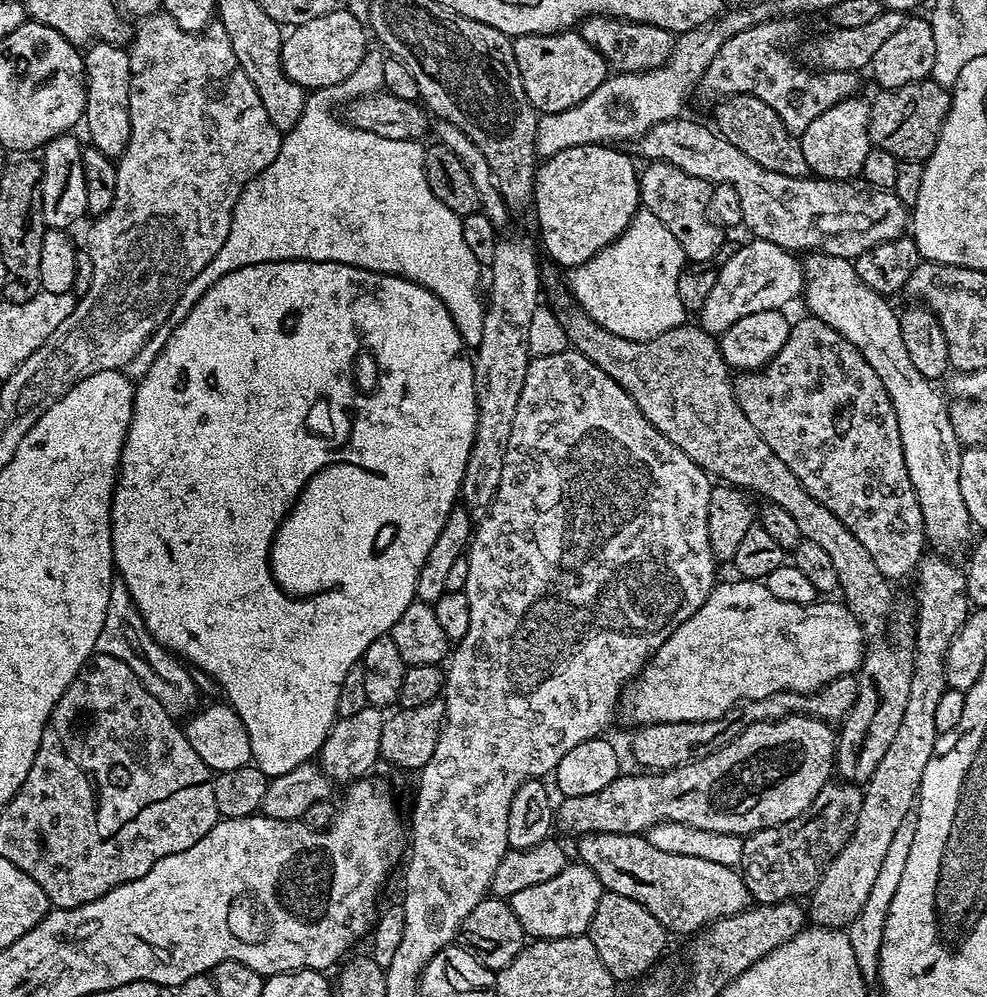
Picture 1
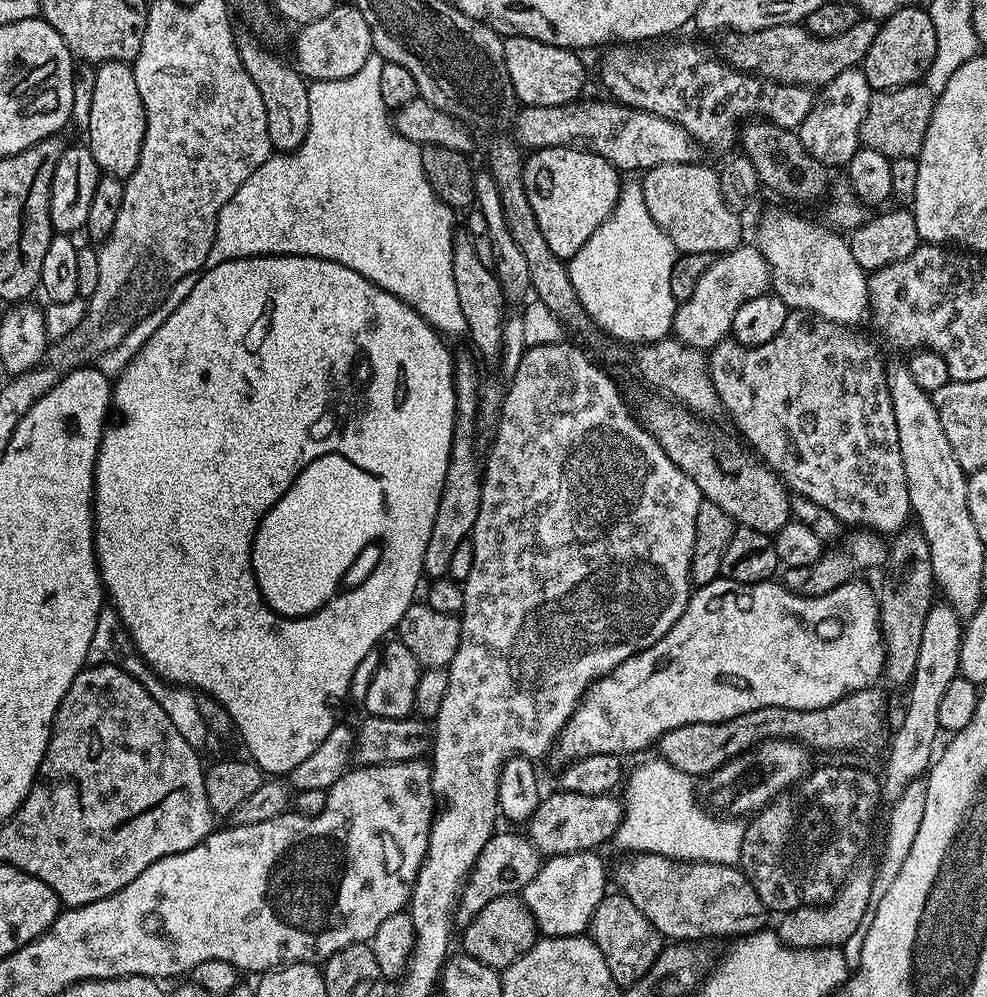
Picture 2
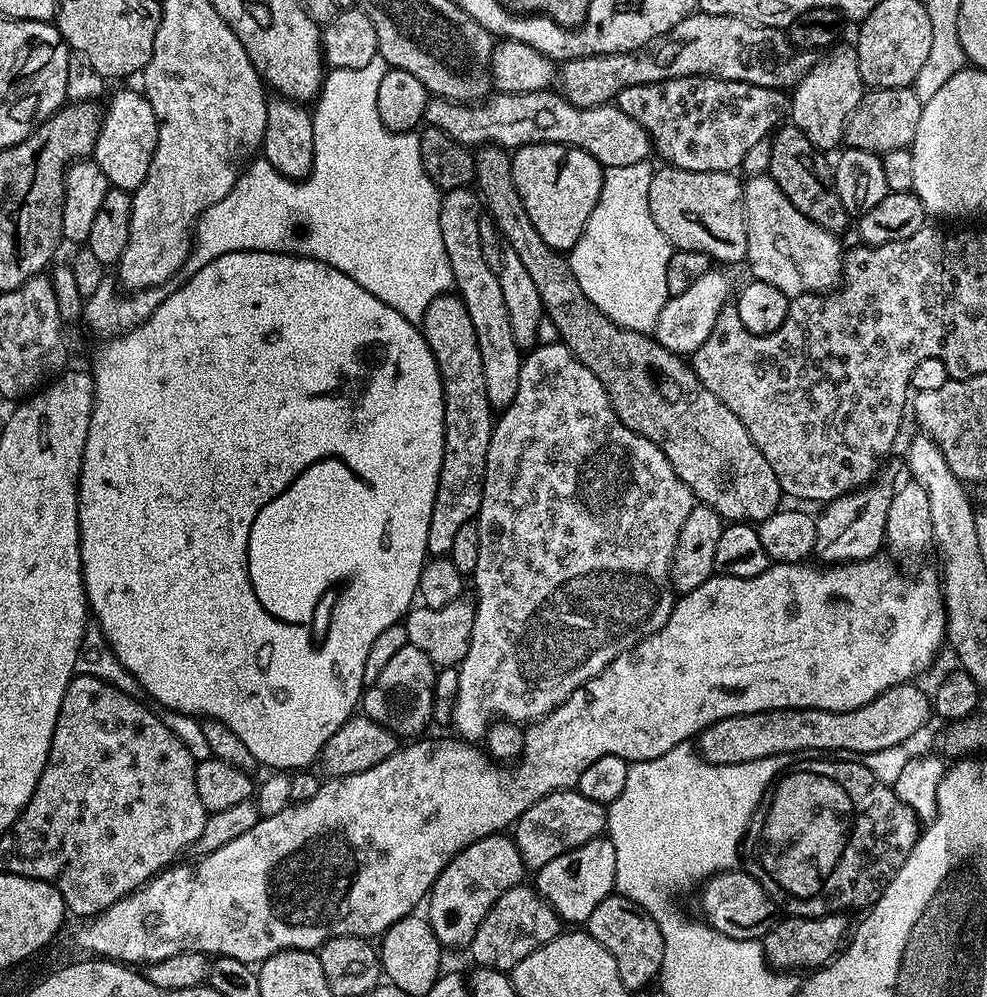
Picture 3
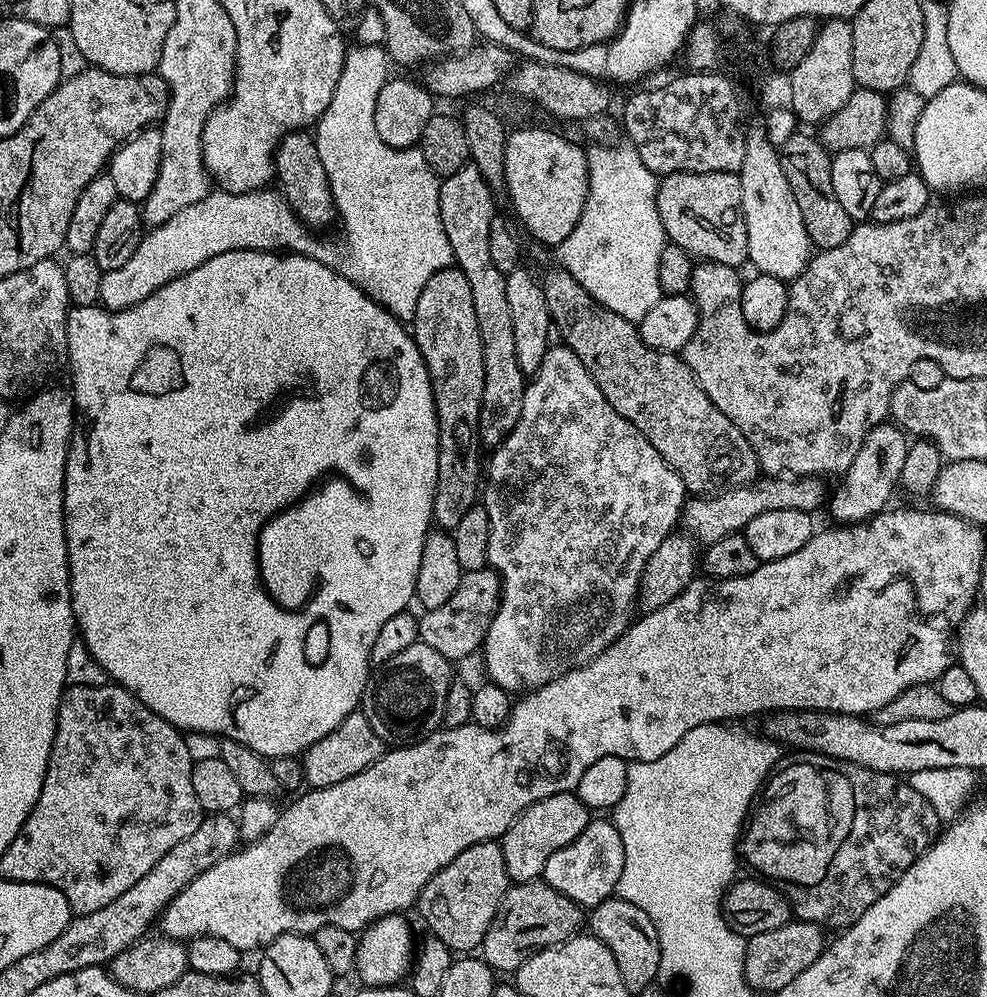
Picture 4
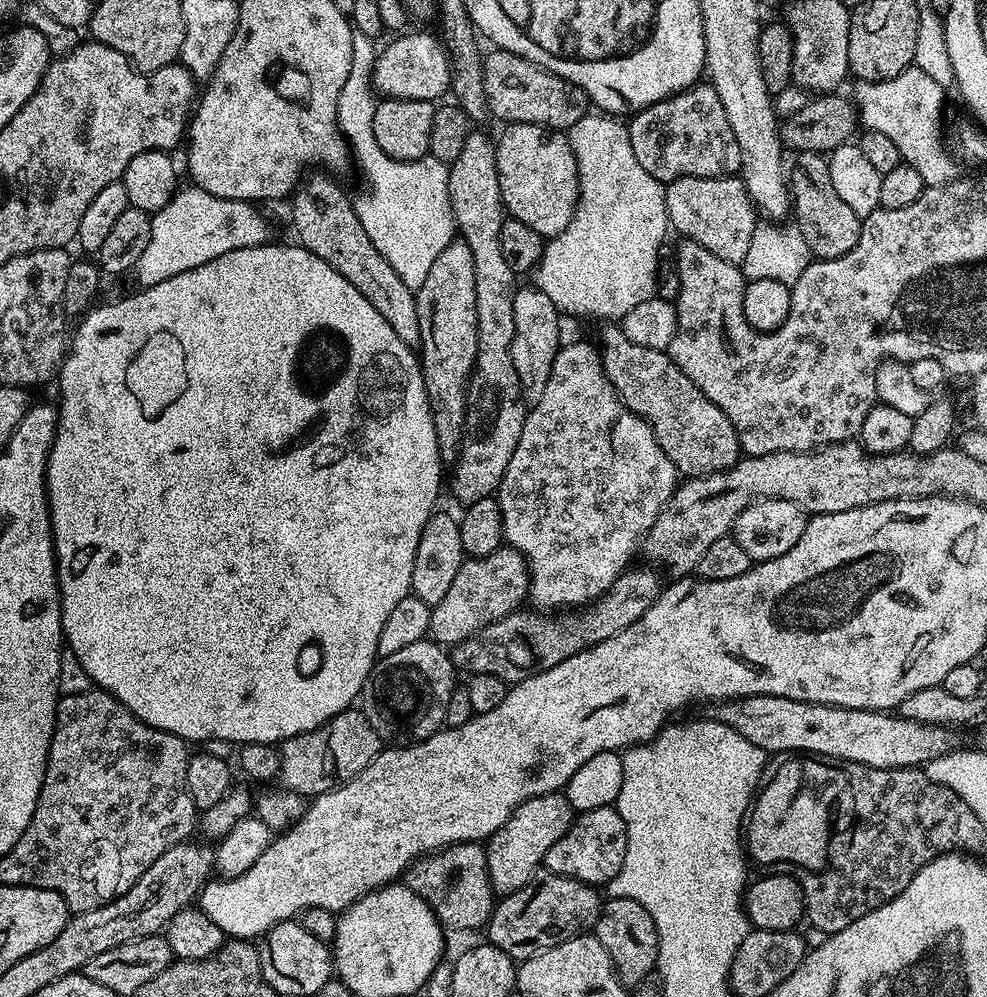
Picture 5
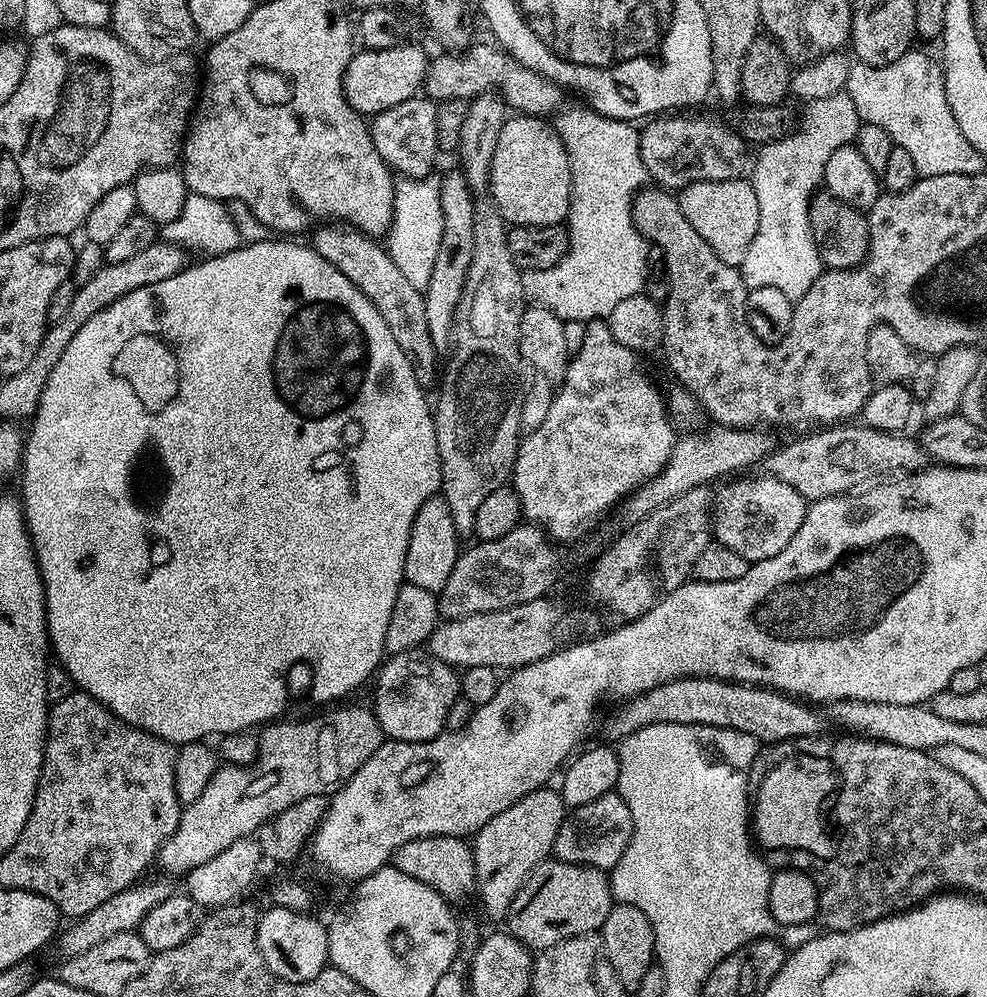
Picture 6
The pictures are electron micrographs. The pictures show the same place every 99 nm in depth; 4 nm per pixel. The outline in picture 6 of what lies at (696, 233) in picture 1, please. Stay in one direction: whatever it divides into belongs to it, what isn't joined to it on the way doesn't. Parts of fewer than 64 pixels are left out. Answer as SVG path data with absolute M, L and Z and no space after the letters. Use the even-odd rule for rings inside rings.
M744 178L694 182L679 189L678 199L682 214L686 214L690 226L698 230L706 246L710 246L710 250L714 250L714 254L718 254L726 266L739 268L750 250L750 242L754 242L754 234L758 234L758 194L754 194L751 183Z

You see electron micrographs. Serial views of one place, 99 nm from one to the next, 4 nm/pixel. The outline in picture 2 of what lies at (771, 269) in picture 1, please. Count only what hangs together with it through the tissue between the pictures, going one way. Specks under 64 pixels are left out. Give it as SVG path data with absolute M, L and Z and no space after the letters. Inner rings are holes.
M741 246L717 255L716 260L702 274L698 287L690 298L679 301L676 305L672 332L675 339L681 340L686 346L694 346L701 350L711 350L722 343L731 333L734 314L742 310L750 298L765 295L770 288L768 263L760 249L755 246Z

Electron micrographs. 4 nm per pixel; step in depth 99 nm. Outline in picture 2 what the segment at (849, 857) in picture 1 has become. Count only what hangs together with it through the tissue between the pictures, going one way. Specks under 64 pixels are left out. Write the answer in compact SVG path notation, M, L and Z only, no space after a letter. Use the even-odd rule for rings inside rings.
M946 602L933 603L926 614L926 626L922 626L922 646L918 646L918 666L912 675L912 683L906 688L908 705L892 736L892 745L888 748L888 765L882 775L882 792L885 797L900 796L910 781L921 779L927 773L934 759L937 751L936 735L942 732L938 722L938 705L944 697L946 686L950 686L960 671L959 646L964 629L962 617ZM861 862L856 865L840 891L836 893L829 904L814 908L799 908L793 912L783 913L779 917L780 925L774 928L780 941L792 948L840 948L850 938L850 934L861 931L870 916L874 904L872 887L876 869L870 863Z

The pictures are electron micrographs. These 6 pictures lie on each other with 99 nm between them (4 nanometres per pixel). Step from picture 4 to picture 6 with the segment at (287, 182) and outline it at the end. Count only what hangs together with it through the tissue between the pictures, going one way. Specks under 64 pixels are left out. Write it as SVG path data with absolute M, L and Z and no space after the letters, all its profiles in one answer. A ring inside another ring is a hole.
M324 222L311 233L310 247L334 270L346 274L354 286L382 314L382 322L386 322L394 342L406 354L406 362L410 362L410 370L414 370L414 378L418 378L420 387L428 390L438 380L438 353L434 346L434 338L430 338L430 325L426 322L426 302L423 291L415 288L406 279L406 274L398 270L394 258L390 258L387 247L379 239L359 232L357 228L339 222ZM317 231L317 232L316 232ZM316 232L316 233L315 233ZM313 235L313 236L312 236ZM437 372L437 376L436 376Z

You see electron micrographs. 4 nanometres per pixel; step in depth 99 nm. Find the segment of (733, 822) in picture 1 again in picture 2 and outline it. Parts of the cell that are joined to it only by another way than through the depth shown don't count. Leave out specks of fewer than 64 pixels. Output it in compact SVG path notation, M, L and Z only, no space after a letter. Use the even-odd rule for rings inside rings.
M763 740L707 777L707 807L728 818L751 817L777 796L783 796L799 785L813 767L811 755L813 753L797 740ZM555 790L543 797L538 810L527 823L526 835L532 845L545 857L590 852L599 849L615 837L618 826L624 817L624 805L616 794L574 794Z

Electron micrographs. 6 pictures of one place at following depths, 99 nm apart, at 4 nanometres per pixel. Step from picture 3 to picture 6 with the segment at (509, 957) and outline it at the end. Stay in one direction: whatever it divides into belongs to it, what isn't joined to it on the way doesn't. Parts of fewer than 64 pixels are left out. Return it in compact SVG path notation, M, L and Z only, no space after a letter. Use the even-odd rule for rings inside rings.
M549 858L533 870L522 890L518 890L506 917L506 931L529 950L549 948L575 936L599 933L613 903L612 882L605 869Z

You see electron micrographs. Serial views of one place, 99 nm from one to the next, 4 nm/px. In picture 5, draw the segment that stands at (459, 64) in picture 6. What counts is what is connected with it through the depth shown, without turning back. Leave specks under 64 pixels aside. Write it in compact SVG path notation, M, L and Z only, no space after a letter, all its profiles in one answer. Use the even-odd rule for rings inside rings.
M492 50L483 57L485 94L493 117L508 124L533 124L567 130L578 118L589 115L590 101L584 89L566 78L513 52Z

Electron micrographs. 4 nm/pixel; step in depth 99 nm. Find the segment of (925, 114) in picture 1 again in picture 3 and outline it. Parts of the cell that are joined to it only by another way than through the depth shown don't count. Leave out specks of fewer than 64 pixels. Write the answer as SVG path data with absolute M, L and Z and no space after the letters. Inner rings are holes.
M915 87L874 88L865 91L854 114L844 127L843 143L849 148L883 154L899 148L911 148L914 133L918 130L918 118L922 118L924 101L918 98Z

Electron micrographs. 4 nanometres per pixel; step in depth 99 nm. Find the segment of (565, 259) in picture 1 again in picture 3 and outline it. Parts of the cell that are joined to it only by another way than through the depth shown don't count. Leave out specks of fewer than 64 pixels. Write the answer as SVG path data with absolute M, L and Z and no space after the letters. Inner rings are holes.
M527 144L512 152L512 173L514 186L518 186L518 195L522 197L522 206L526 206L530 222L534 222L534 230L542 234L542 242L561 254L571 252L586 226L586 218L590 218L598 196L602 194L604 169L600 163L581 148L571 148L565 144Z

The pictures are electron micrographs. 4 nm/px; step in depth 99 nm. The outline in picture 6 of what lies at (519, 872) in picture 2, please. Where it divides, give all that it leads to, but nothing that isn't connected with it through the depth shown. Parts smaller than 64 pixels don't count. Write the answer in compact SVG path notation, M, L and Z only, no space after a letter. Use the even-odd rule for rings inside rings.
M427 836L402 842L402 846L394 850L390 864L402 870L402 874L410 874L410 878L426 882L426 886L438 890L438 894L453 906L476 896L476 863L472 857L472 846L459 836Z

